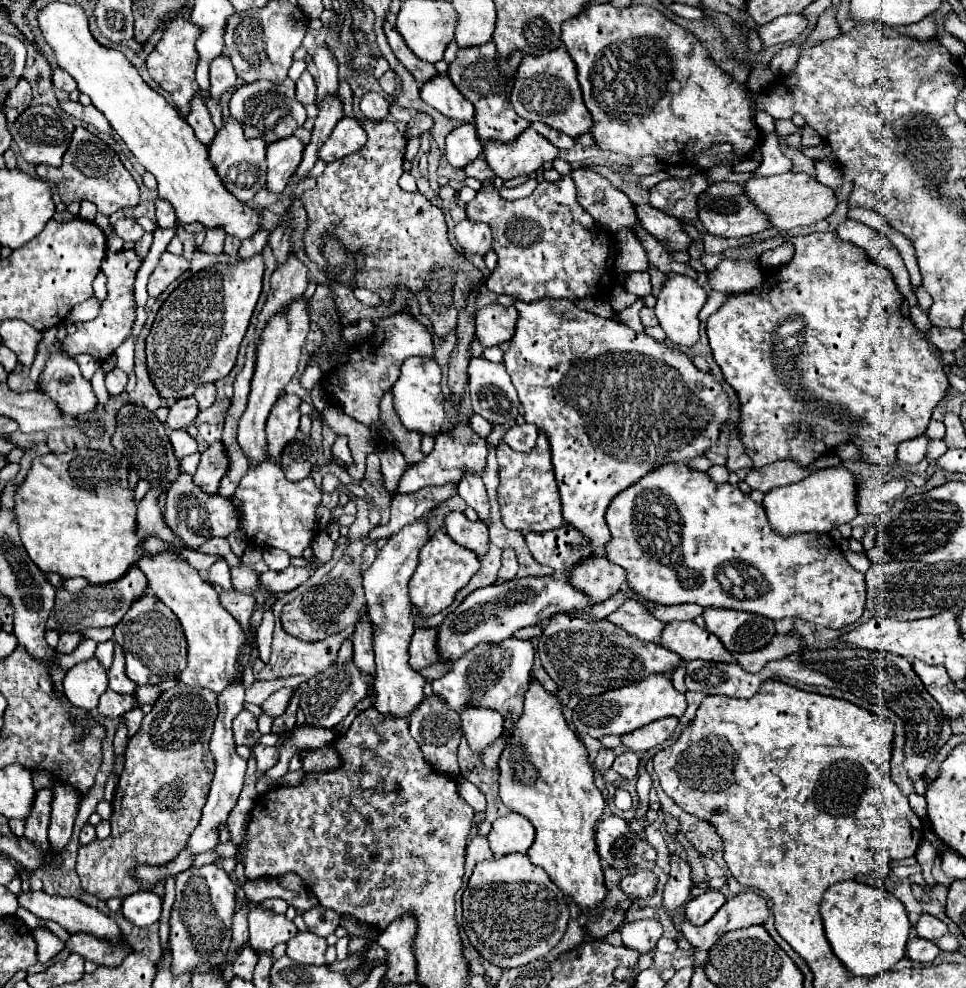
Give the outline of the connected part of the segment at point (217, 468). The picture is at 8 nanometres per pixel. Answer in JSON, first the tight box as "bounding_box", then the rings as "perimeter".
{"bounding_box":[195,440,229,494],"perimeter":[[[215,440],[203,454],[199,468],[195,472],[195,484],[199,484],[209,494],[217,492],[219,480],[225,476],[225,470],[229,470],[229,458],[225,454],[225,446],[221,440]]]}

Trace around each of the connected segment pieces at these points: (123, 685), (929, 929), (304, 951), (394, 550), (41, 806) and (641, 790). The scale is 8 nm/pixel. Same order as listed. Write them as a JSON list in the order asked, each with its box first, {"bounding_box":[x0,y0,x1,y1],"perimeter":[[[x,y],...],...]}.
[{"bounding_box":[109,644,135,694],"perimeter":[[[115,644],[115,654],[113,654],[113,664],[109,670],[109,686],[111,690],[119,692],[119,694],[133,694],[135,692],[135,684],[125,676],[125,658],[123,658],[123,650],[121,646]]]},{"bounding_box":[915,912,947,940],"perimeter":[[[923,912],[923,914],[919,916],[919,922],[915,924],[915,932],[917,932],[919,938],[937,940],[937,938],[941,938],[941,936],[947,932],[947,926],[945,926],[939,918]]]},{"bounding_box":[287,932,325,964],"perimeter":[[[299,932],[287,944],[287,956],[299,964],[325,964],[325,938],[319,938],[311,932]]]},{"bounding_box":[361,512,433,716],"perimeter":[[[427,512],[419,520],[403,526],[399,532],[389,536],[387,544],[379,550],[375,562],[367,570],[363,570],[363,574],[361,574],[363,588],[365,588],[365,598],[367,598],[367,608],[369,608],[369,618],[373,622],[373,650],[375,650],[375,664],[377,664],[373,688],[375,688],[375,708],[381,714],[409,716],[421,704],[421,700],[425,698],[425,694],[423,694],[425,678],[409,668],[409,638],[413,636],[415,620],[411,616],[411,602],[409,602],[409,596],[407,596],[407,582],[409,582],[413,570],[417,568],[417,556],[419,556],[421,546],[425,546],[425,542],[429,540],[429,518],[431,516],[433,516],[433,512]]]},{"bounding_box":[25,788,53,846],"perimeter":[[[43,788],[37,792],[33,810],[25,824],[25,836],[37,846],[45,846],[47,842],[47,828],[49,828],[49,814],[51,814],[51,800],[53,800],[53,788]]]},{"bounding_box":[635,759,652,818],"perimeter":[[[640,759],[639,765],[639,779],[636,784],[639,804],[635,813],[635,818],[640,818],[646,815],[649,809],[649,793],[652,785],[652,780],[646,770],[643,760]]]}]

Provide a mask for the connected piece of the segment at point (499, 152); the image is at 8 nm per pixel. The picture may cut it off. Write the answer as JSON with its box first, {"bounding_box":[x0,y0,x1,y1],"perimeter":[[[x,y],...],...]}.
{"bounding_box":[483,128,559,180],"perimeter":[[[527,128],[509,144],[497,140],[485,142],[483,154],[495,176],[511,180],[517,176],[529,176],[531,172],[541,168],[543,162],[555,160],[559,150],[541,134]]]}

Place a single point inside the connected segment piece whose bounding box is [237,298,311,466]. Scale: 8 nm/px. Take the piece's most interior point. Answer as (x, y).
(278, 352)

